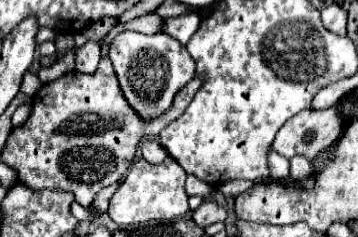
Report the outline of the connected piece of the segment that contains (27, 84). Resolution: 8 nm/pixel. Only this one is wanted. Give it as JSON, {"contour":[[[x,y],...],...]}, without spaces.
{"contour":[[[26,71],[26,73],[24,73],[24,79],[22,79],[22,87],[20,87],[20,91],[26,93],[26,95],[30,95],[30,97],[34,97],[36,91],[38,91],[40,87],[42,87],[40,79],[38,79],[34,73]]]}

